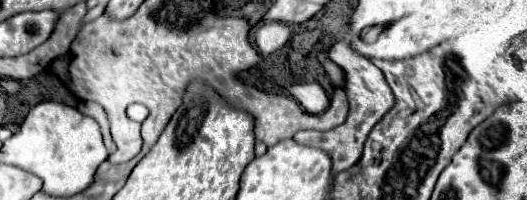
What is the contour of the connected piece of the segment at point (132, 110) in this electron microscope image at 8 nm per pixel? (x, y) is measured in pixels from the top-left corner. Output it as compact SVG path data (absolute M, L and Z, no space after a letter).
M130 104L126 108L126 114L130 120L136 120L136 122L144 122L144 118L148 116L148 108L144 104Z

